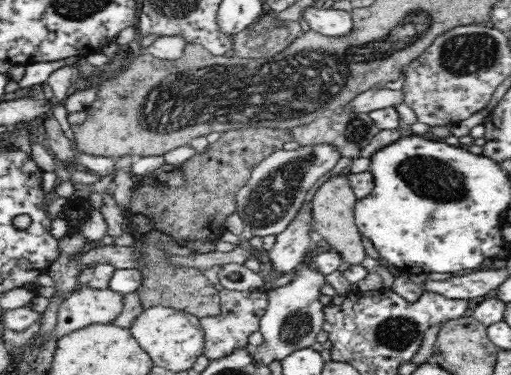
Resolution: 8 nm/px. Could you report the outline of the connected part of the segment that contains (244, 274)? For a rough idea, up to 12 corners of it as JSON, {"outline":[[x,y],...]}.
{"outline":[[235,262],[223,265],[223,288],[252,292],[265,285],[258,273]]}

